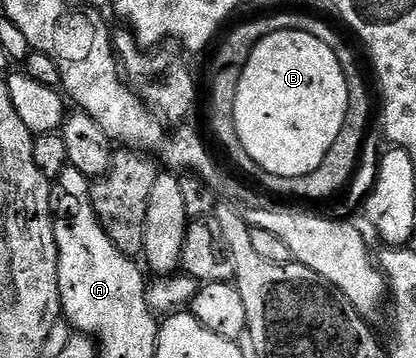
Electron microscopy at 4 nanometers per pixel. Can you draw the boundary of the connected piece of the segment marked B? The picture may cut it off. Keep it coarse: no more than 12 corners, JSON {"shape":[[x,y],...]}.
{"shape":[[266,35],[238,79],[236,134],[270,175],[322,167],[346,123],[338,55]]}

